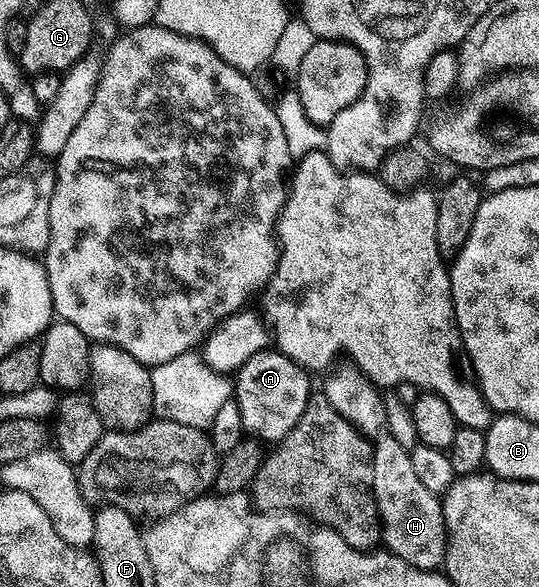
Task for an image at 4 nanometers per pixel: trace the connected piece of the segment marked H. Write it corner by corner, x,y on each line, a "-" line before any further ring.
354,363
336,365
328,376
323,393
333,408
357,427
360,434
371,444
374,456
374,496
383,524
384,547
410,566
422,570
438,569
447,550
443,505
440,497
418,479
410,453
403,448
389,424
387,406
380,387

